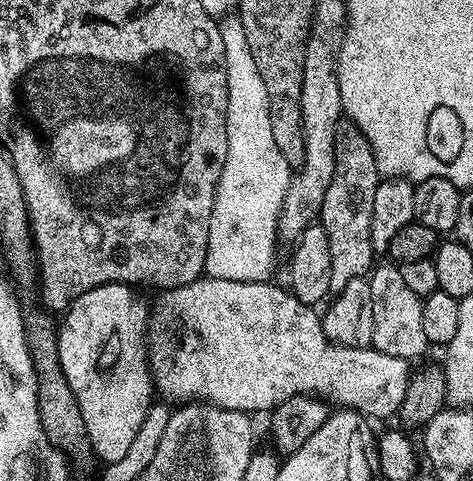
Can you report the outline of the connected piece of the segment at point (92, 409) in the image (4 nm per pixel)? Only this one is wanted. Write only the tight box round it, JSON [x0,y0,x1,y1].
[56,282,154,464]

